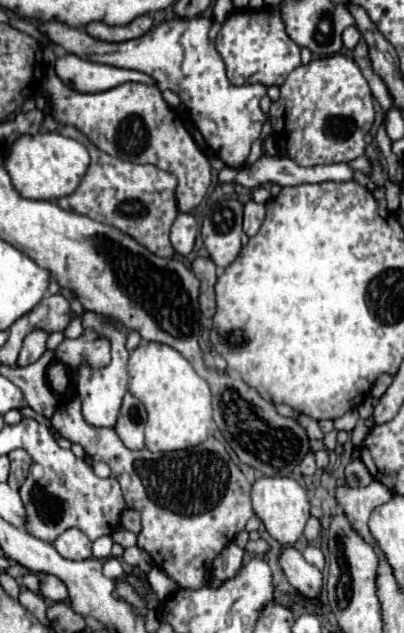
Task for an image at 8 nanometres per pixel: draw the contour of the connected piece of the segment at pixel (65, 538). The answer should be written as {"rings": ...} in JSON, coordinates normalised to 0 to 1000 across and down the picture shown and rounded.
{"rings":[[[168,834],[134,853],[134,866],[168,885],[228,882],[228,856],[193,834]]]}

